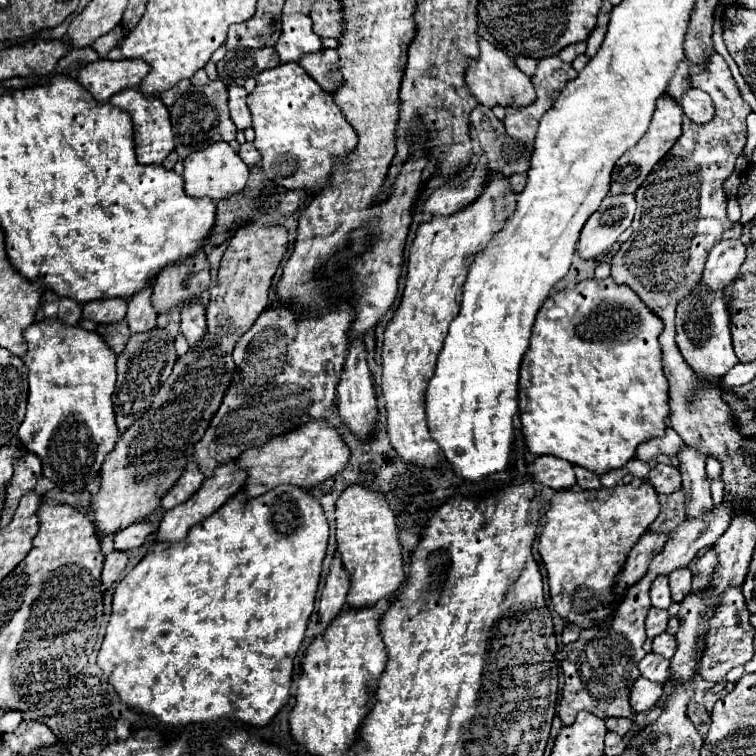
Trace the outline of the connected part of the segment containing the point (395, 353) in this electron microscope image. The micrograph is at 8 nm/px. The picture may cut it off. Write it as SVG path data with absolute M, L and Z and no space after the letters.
M501 174L491 176L483 196L477 202L451 216L433 216L431 222L421 224L409 248L407 282L403 298L395 316L385 328L381 380L387 410L389 442L405 464L415 464L419 468L435 468L439 462L439 446L435 444L427 428L423 392L427 392L427 380L435 374L437 356L443 348L447 328L451 320L459 314L459 296L471 262L477 254L483 252L493 234L503 228L505 220L515 210L517 194L513 194L507 186L509 180Z

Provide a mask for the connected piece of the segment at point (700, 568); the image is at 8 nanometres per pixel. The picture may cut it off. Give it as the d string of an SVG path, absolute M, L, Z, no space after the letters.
M709 548L705 556L699 558L697 562L697 572L701 578L705 578L707 582L713 578L715 574L715 568L717 568L717 556L715 556L715 548Z

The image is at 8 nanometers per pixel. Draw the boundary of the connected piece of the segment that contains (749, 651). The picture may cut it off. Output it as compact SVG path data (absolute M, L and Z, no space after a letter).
M727 588L721 594L721 602L715 616L711 618L711 628L705 640L705 654L699 664L699 676L703 680L721 682L731 668L749 662L751 656L755 654L753 636L755 636L755 628L749 624L749 610L741 588Z

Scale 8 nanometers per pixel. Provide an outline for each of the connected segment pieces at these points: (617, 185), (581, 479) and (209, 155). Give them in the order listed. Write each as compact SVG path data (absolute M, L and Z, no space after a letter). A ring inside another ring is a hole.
M663 94L659 100L657 100L657 108L655 108L655 114L653 114L653 120L649 124L649 130L647 134L633 146L629 148L615 164L615 172L613 174L619 174L617 180L611 182L611 194L633 194L637 192L637 188L641 186L641 182L647 178L647 174L653 170L653 166L665 156L665 152L669 152L675 144L675 140L679 140L679 136L683 134L681 132L681 124L683 124L683 108L677 100L673 100L671 96Z
M575 466L575 474L577 474L577 484L583 490L599 490L603 486L601 478L597 474L593 474L593 472L587 472L585 468Z
M215 142L203 150L197 150L185 158L185 192L189 196L209 196L213 202L219 202L223 198L229 198L233 194L243 192L247 178L249 178L249 168L243 164L239 154L227 144L227 142Z

